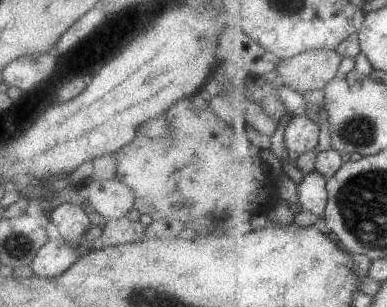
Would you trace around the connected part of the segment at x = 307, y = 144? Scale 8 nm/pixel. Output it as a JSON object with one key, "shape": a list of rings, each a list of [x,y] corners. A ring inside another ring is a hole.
{"shape":[[[295,116],[285,131],[285,143],[290,151],[305,154],[320,148],[323,129],[306,116]]]}

